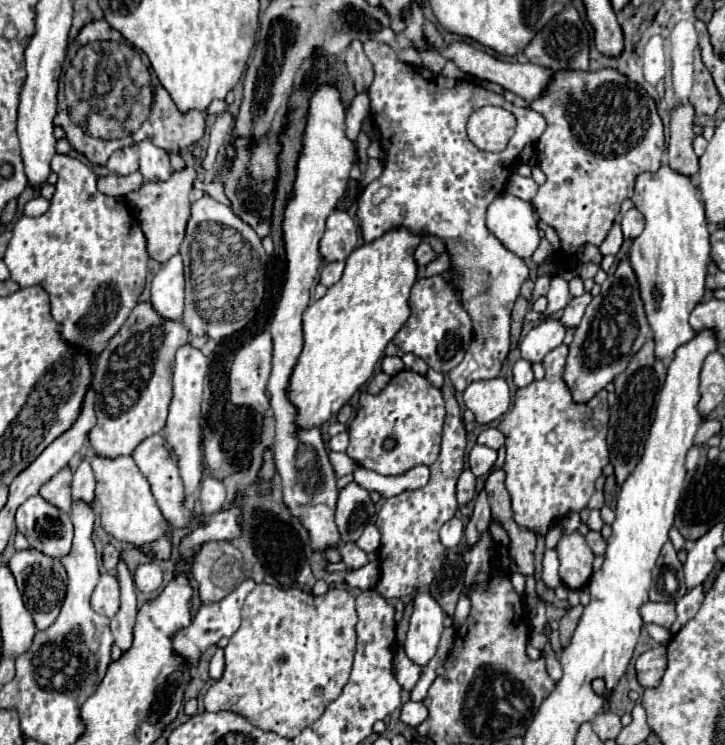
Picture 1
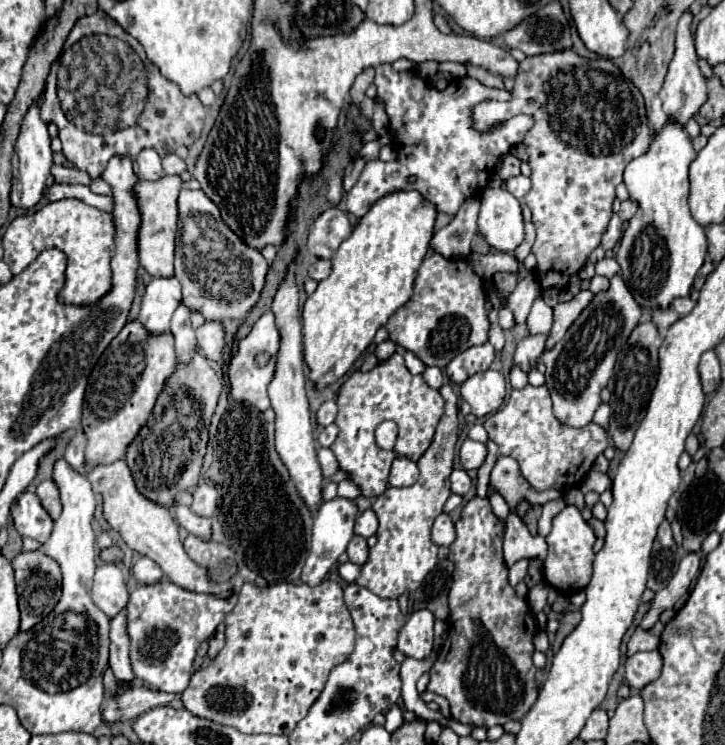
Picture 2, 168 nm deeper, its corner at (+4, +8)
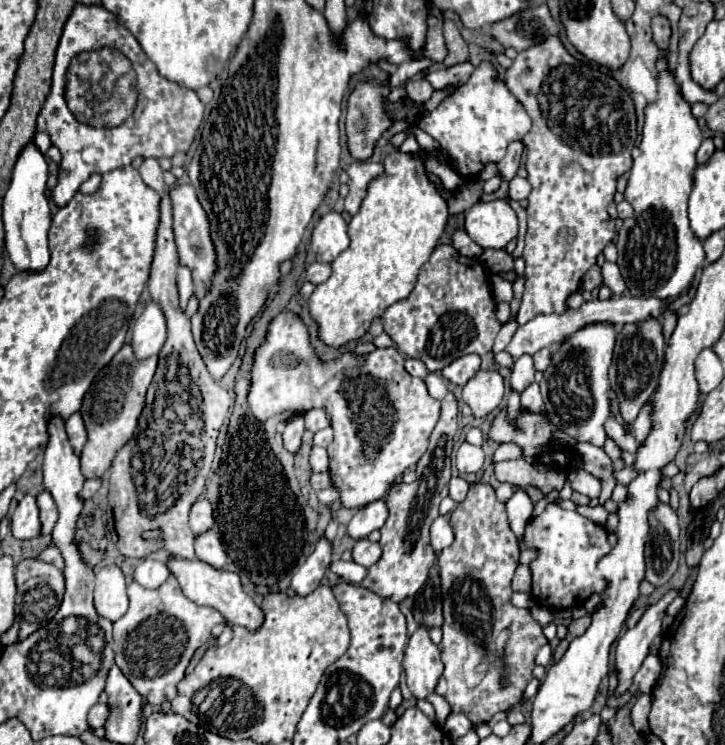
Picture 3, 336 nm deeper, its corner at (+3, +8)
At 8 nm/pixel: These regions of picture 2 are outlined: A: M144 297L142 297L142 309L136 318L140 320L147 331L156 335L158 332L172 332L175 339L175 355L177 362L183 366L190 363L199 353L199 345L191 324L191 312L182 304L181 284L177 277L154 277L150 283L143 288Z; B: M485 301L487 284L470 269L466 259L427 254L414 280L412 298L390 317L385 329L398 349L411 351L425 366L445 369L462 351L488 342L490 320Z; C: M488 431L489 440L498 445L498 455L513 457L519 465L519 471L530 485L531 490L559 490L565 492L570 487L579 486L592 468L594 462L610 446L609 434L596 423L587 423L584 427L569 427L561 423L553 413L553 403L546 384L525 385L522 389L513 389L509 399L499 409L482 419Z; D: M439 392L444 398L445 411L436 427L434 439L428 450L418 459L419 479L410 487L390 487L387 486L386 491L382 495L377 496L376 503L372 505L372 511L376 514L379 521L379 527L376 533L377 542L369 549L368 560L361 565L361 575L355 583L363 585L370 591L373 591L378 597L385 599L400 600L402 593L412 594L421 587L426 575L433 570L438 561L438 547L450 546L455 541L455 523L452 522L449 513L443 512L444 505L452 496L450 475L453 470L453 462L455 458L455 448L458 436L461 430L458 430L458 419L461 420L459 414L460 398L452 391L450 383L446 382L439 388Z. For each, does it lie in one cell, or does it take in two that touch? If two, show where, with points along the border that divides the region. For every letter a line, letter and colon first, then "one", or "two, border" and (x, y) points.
A: two, border (181, 302), (172, 313), (170, 319), (171, 331)
B: one
C: one
D: two, border (443, 512), (433, 521), (430, 531), (431, 539), (439, 545)

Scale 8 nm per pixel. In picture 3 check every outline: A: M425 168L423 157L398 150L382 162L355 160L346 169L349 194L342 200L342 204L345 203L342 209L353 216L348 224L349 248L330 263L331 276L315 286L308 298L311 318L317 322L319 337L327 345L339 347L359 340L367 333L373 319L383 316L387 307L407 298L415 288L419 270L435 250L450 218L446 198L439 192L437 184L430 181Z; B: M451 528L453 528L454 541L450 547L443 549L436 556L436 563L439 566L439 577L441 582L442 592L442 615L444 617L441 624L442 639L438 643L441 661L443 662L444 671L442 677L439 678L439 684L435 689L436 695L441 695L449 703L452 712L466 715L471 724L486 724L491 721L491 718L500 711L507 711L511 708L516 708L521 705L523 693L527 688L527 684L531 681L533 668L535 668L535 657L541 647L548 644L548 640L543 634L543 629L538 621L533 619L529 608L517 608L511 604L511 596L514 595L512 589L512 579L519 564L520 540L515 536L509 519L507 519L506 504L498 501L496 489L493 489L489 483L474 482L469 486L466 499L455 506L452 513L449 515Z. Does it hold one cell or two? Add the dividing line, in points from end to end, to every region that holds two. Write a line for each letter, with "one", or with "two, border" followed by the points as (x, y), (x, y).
A: two, border (382, 162), (382, 171), (366, 185), (366, 194), (354, 215)
B: one

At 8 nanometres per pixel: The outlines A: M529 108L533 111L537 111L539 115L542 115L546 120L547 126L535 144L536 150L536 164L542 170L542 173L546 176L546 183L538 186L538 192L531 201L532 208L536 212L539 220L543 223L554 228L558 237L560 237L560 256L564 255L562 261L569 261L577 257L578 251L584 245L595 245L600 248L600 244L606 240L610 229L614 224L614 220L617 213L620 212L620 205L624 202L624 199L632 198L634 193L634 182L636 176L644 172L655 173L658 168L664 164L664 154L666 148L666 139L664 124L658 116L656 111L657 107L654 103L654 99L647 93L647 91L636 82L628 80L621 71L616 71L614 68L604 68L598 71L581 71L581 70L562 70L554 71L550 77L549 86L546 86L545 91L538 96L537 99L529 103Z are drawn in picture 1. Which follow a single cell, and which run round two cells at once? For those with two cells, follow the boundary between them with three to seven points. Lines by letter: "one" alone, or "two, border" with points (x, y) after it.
A: one

